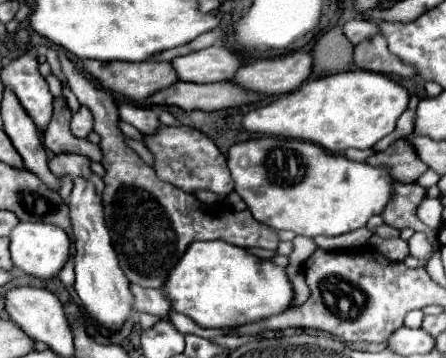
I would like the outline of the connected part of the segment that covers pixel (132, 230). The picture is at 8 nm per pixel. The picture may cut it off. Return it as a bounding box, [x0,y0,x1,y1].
[58,53,278,289]

